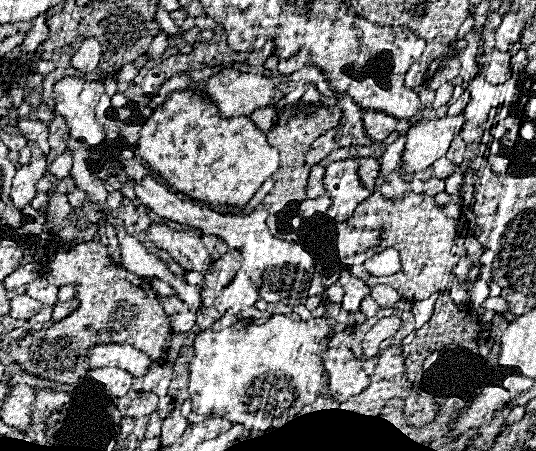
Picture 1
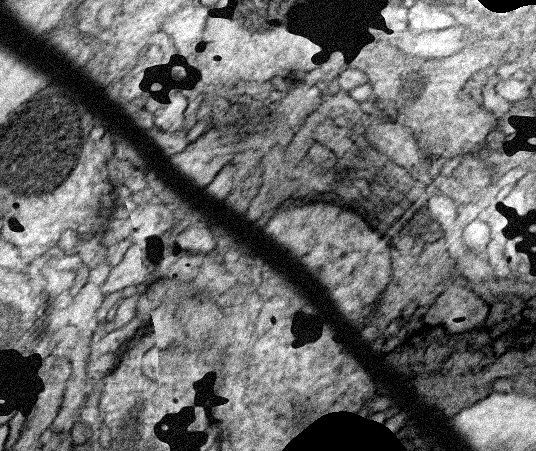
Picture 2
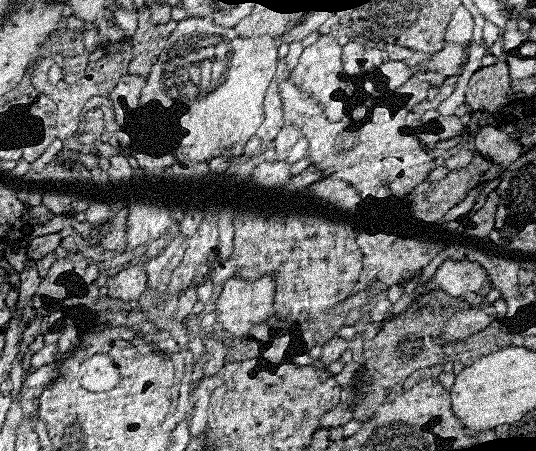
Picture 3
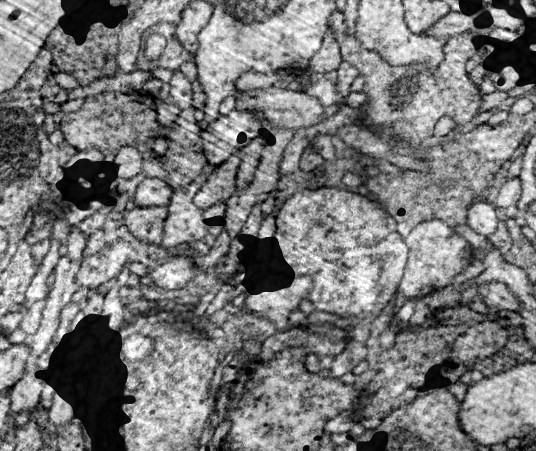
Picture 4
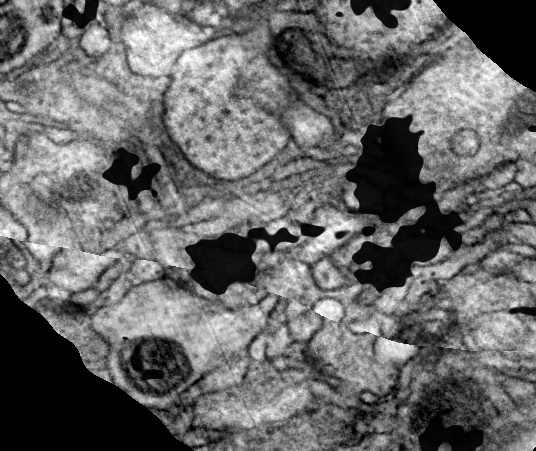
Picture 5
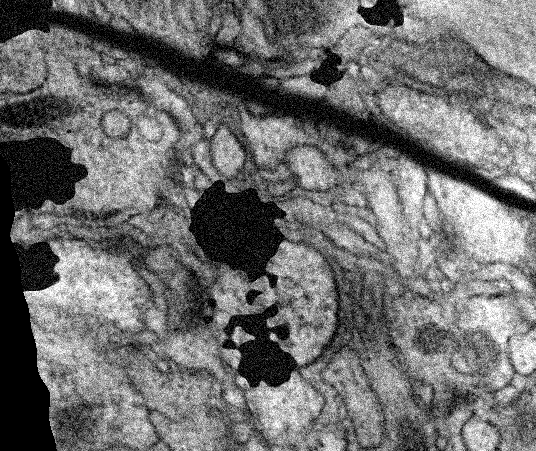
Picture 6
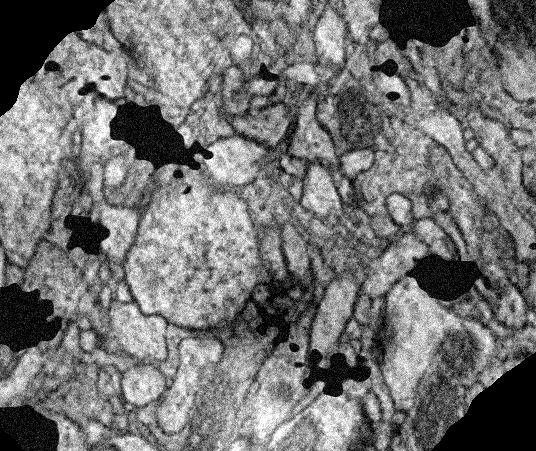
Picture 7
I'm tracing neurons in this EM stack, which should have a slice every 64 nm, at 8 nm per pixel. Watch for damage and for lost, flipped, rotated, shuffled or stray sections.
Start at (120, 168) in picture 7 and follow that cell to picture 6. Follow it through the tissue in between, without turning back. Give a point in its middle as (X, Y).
(155, 320)

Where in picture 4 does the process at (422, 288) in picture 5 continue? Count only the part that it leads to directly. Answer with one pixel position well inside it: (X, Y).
(76, 243)

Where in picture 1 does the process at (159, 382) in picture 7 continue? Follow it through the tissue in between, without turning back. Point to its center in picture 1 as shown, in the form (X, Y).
(60, 167)

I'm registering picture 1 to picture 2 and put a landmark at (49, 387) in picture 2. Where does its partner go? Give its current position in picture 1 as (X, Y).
(517, 22)

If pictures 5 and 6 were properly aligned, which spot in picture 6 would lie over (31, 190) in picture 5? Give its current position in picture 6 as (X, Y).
(480, 364)

